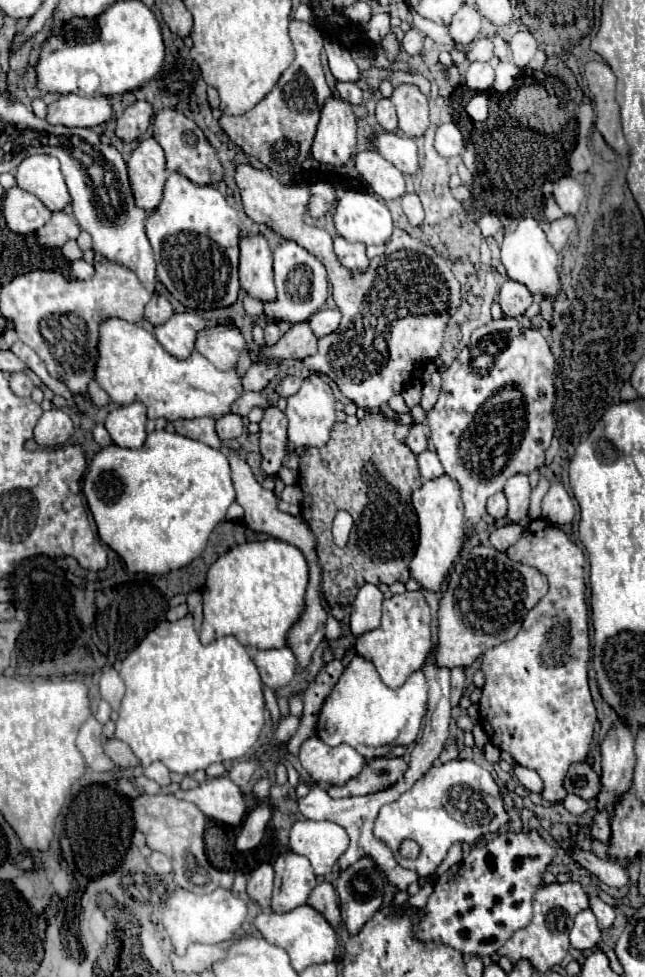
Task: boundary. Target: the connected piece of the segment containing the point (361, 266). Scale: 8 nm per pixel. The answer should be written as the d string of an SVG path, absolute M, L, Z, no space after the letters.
M333 235L333 251L339 259L339 263L351 271L367 271L369 257L365 255L363 243L349 243L341 235Z

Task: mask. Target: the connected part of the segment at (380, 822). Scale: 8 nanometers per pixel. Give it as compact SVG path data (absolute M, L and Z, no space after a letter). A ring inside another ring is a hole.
M453 759L441 767L431 767L409 791L405 791L397 801L387 803L381 807L377 819L375 819L375 827L373 827L373 835L377 839L381 839L395 855L397 863L401 867L407 867L411 871L415 871L417 875L431 875L435 873L435 869L443 863L449 847L455 841L463 841L463 843L475 843L479 837L483 837L485 833L497 831L501 825L505 825L509 821L507 811L503 809L503 799L501 799L501 791L497 787L497 783L493 781L491 773L483 767L479 767L473 761L465 761L465 759ZM403 839L413 839L419 847L421 853L417 859L403 859L399 855L399 843Z

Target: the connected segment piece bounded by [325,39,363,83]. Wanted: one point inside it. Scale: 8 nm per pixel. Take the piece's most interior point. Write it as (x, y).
(343, 68)

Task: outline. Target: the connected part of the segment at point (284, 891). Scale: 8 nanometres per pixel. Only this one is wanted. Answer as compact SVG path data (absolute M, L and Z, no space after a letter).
M289 849L277 857L273 867L275 867L275 889L271 909L291 911L291 907L307 903L307 895L311 893L311 887L315 887L317 883L309 859Z

